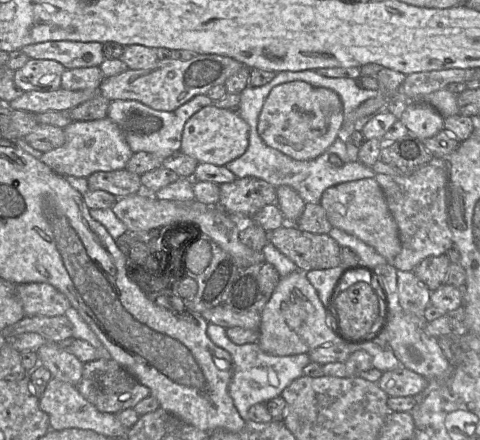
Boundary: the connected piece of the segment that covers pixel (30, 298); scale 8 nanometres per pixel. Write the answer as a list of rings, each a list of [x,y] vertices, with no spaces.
[[[47,283],[17,284],[16,293],[25,316],[61,316],[71,306],[67,297]]]

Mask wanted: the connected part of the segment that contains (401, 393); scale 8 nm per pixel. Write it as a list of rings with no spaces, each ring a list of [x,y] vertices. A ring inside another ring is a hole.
[[[402,367],[383,372],[377,384],[389,397],[406,397],[420,394],[428,380],[421,374]]]

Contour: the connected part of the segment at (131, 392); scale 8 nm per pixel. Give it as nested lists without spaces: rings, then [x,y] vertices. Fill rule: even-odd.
[[[99,358],[84,363],[77,388],[80,394],[100,412],[118,413],[133,408],[139,401],[150,395],[150,389],[141,384],[133,375],[112,358]]]

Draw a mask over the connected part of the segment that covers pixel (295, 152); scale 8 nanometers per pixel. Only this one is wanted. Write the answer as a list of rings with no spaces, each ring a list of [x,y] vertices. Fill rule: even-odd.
[[[291,81],[275,86],[267,96],[258,119],[258,134],[266,145],[298,160],[313,160],[324,153],[342,134],[343,105],[331,89],[315,87],[304,81]]]

